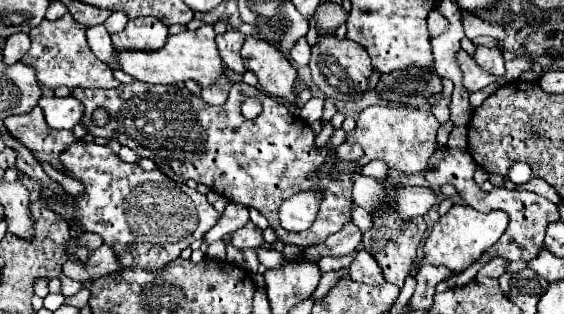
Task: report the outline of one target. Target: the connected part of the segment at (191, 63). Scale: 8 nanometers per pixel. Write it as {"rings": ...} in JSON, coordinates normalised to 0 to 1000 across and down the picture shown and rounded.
{"rings":[[[362,76],[348,99],[326,96],[316,115],[298,115],[298,134],[287,159],[277,166],[213,166],[213,210],[220,229],[234,236],[241,255],[262,261],[262,268],[316,268],[330,255],[351,261],[351,274],[372,280],[379,274],[394,242],[401,242],[401,217],[394,204],[394,185],[383,159],[379,134],[379,89],[372,76]]]}

